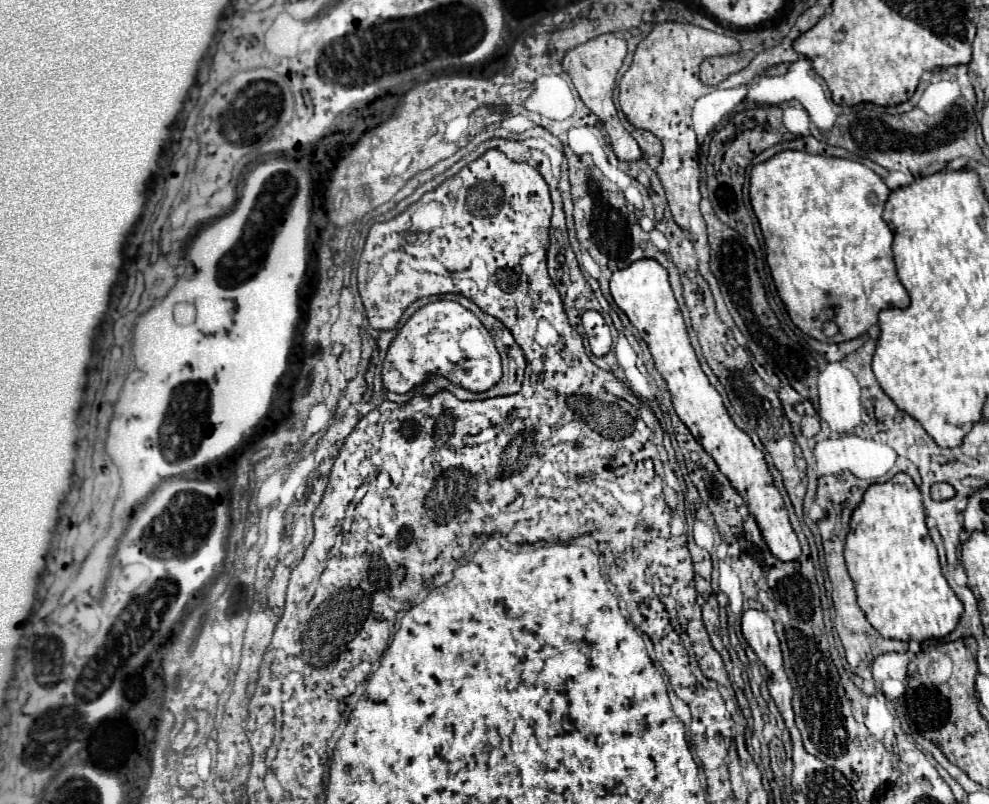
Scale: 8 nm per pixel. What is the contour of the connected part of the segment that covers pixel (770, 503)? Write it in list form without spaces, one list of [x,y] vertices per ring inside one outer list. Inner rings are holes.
[[[639,259],[637,263],[613,273],[611,295],[621,307],[621,311],[629,317],[633,327],[639,331],[641,339],[649,345],[655,367],[659,369],[671,391],[673,407],[679,419],[687,425],[687,429],[703,445],[703,449],[715,459],[719,471],[731,481],[735,491],[745,499],[757,525],[761,525],[761,533],[771,553],[781,561],[795,561],[801,555],[801,545],[789,523],[783,497],[777,491],[773,477],[767,469],[763,451],[759,451],[753,445],[751,437],[733,423],[719,391],[701,371],[699,359],[687,335],[683,315],[673,297],[667,269],[663,269],[655,259]]]

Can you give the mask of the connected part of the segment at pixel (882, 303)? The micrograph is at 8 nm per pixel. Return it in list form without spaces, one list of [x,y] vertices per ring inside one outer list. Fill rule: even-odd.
[[[781,151],[769,161],[753,167],[749,193],[765,237],[767,265],[775,287],[785,301],[789,317],[805,335],[823,343],[857,339],[877,323],[879,311],[889,307],[905,309],[909,305],[909,295],[893,263],[893,233],[883,221],[883,207],[891,191],[869,167],[851,159],[821,157],[805,151]],[[825,321],[835,321],[839,325],[839,333],[833,339],[825,337],[821,331]]]

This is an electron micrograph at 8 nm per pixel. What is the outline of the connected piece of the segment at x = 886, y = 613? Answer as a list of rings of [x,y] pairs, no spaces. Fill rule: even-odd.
[[[897,473],[887,483],[871,485],[851,517],[851,531],[845,543],[845,561],[855,583],[857,603],[867,621],[887,639],[927,641],[949,635],[963,613],[963,603],[941,573],[937,547],[925,525],[925,507],[919,487],[907,473]]]

